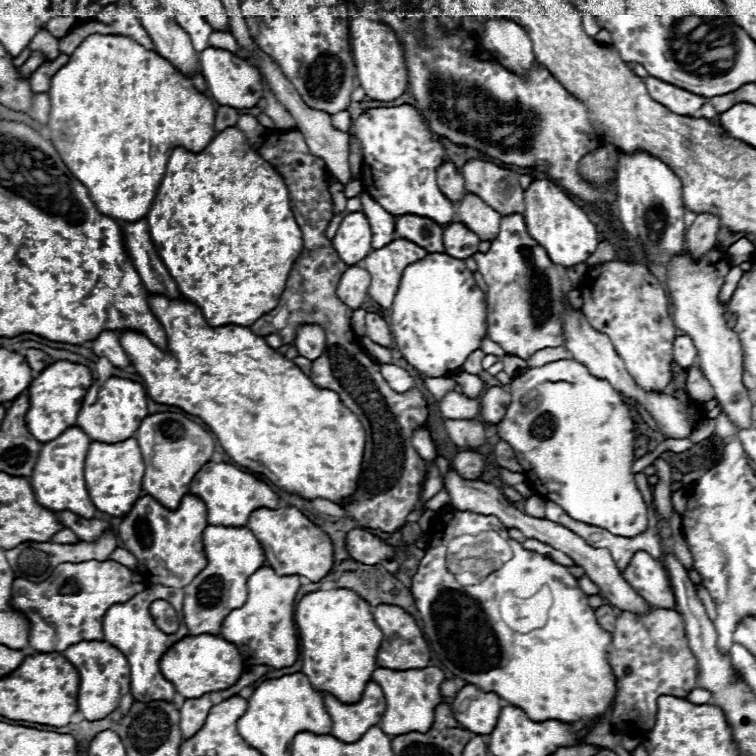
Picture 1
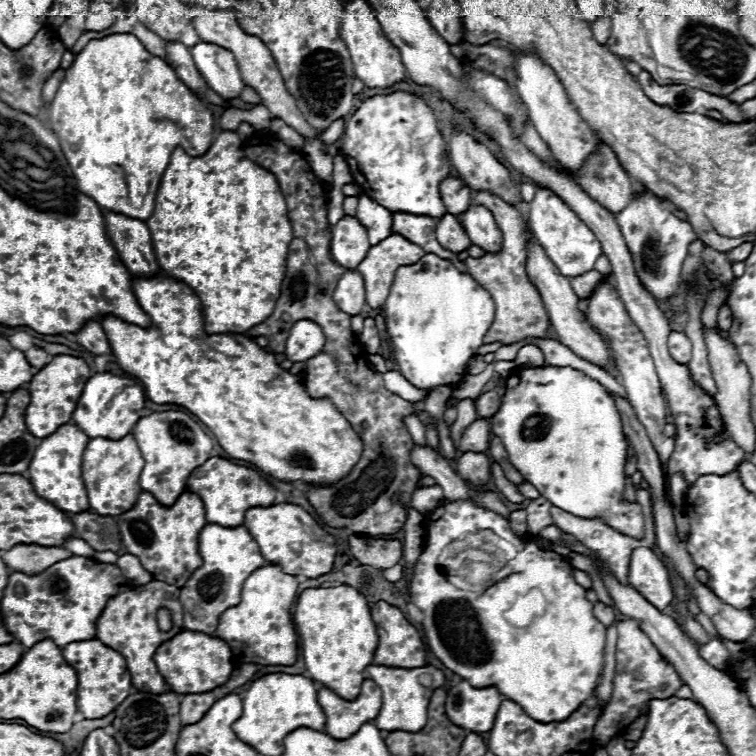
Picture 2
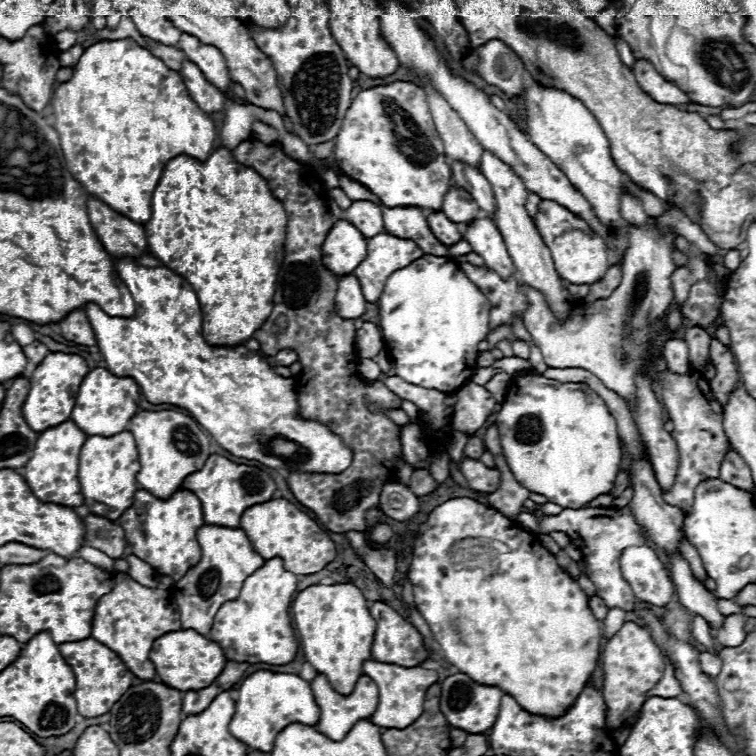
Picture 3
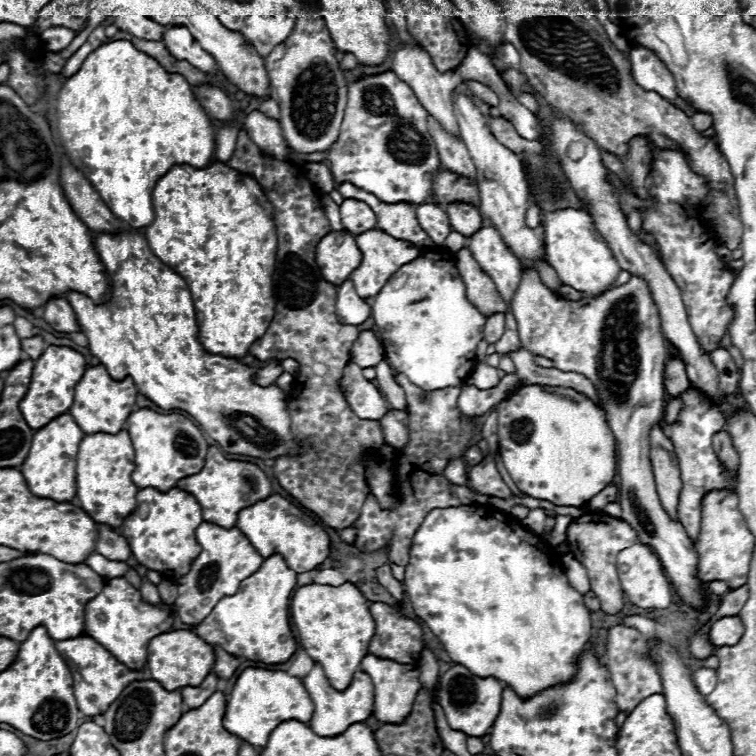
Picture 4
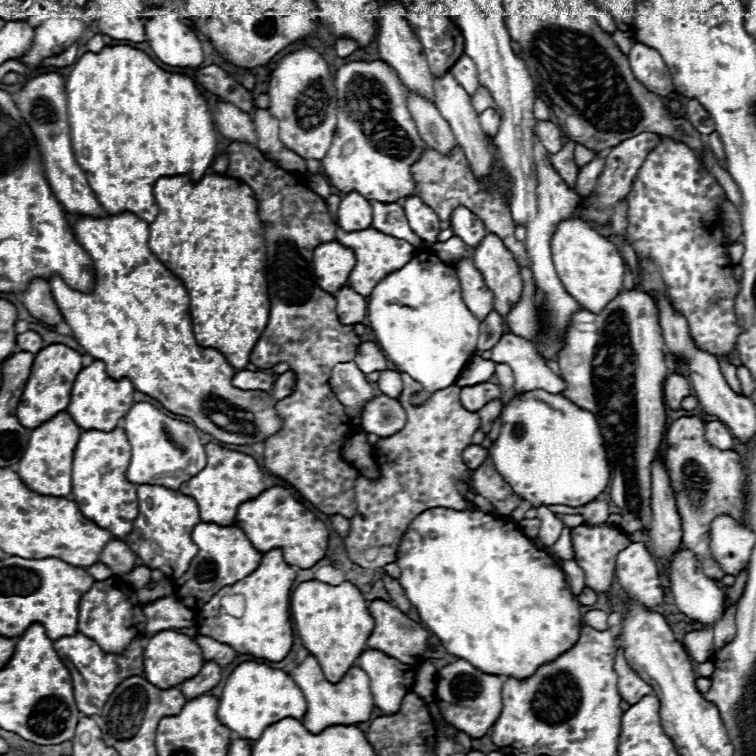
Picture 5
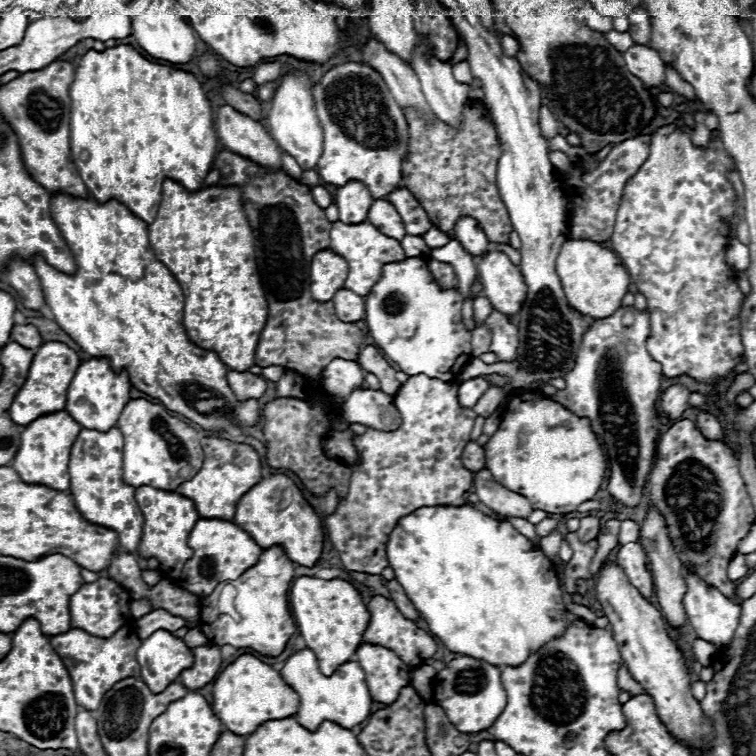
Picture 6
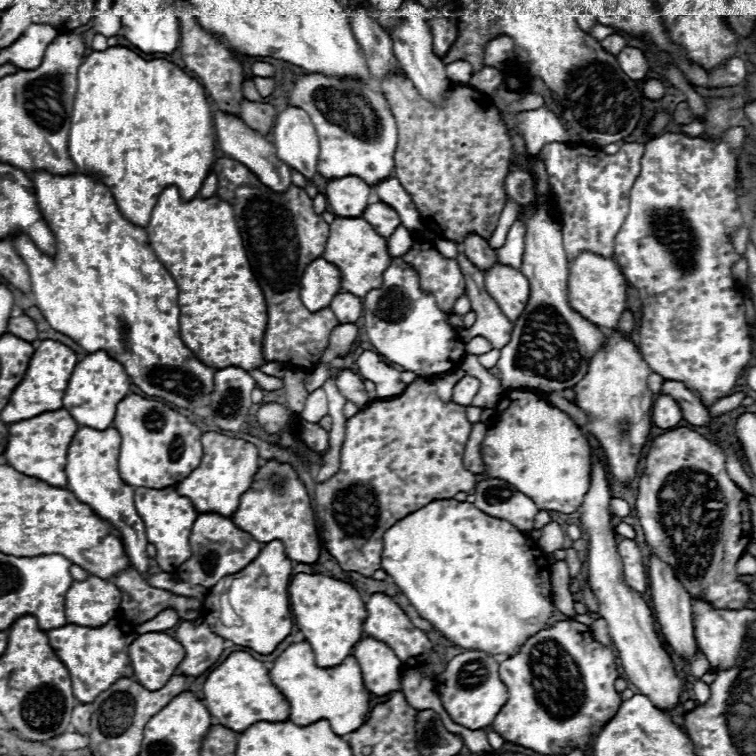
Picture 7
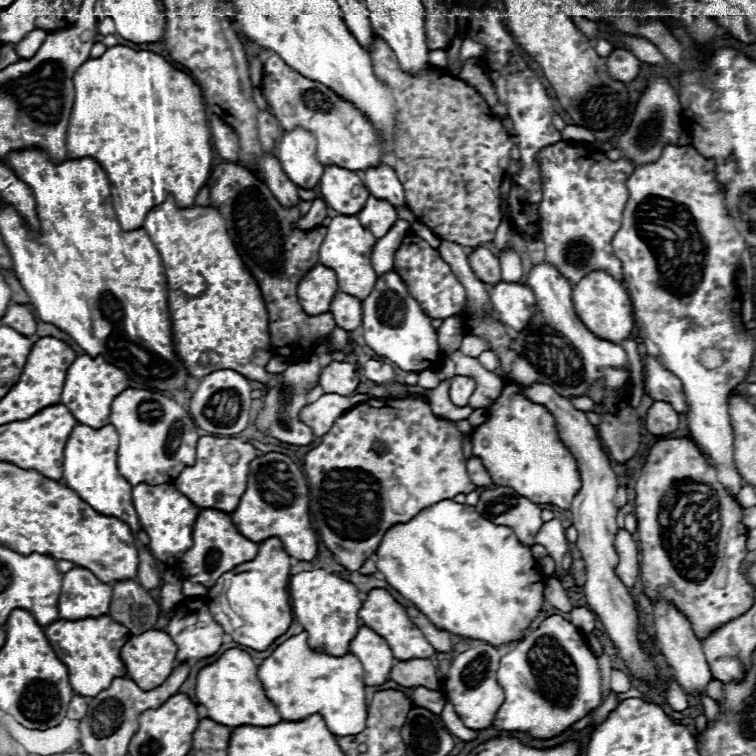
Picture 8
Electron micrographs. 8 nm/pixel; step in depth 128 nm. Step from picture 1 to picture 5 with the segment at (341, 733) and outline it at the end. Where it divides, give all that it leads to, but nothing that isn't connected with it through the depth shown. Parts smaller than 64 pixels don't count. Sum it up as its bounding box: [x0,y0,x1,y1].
[288,654,374,734]

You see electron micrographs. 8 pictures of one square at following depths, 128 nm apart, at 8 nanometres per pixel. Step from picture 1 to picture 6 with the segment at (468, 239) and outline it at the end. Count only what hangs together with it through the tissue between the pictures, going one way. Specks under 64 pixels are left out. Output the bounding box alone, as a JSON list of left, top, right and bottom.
[386,188,432,236]

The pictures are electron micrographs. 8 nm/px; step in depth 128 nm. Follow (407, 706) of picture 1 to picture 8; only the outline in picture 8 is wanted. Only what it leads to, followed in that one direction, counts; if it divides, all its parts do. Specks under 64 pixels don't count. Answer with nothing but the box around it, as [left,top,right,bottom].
[350,626,394,686]

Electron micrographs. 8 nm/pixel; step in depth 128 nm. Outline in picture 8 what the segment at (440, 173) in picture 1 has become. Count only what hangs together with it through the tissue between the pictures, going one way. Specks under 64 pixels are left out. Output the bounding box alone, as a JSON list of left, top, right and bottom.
[468,248,500,286]

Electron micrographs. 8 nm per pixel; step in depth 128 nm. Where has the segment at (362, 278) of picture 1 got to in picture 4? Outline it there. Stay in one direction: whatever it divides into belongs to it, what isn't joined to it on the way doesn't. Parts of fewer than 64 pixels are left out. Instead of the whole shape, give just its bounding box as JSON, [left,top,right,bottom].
[336,280,370,324]

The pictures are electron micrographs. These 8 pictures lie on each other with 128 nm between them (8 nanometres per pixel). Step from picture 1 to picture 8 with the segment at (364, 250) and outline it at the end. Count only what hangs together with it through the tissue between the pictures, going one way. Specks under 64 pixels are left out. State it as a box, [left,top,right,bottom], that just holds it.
[298,264,338,316]

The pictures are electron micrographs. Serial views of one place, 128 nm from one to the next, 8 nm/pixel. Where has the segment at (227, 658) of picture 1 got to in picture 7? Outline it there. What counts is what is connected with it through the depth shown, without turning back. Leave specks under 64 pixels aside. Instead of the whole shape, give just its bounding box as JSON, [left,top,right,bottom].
[128,634,184,690]

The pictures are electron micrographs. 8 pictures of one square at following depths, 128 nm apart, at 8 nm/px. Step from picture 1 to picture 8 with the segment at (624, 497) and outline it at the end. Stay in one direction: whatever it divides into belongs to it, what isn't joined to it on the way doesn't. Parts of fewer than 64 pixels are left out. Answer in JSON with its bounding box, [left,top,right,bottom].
[470,380,580,508]

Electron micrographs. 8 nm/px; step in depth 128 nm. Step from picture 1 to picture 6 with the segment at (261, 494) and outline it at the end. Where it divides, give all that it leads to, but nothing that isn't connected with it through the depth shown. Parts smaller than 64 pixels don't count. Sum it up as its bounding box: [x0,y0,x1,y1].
[176,436,262,520]

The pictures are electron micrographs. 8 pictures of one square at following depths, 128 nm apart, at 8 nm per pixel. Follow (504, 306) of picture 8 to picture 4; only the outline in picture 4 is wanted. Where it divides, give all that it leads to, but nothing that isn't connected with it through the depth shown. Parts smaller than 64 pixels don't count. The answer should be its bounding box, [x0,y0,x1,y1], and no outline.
[470,228,522,352]

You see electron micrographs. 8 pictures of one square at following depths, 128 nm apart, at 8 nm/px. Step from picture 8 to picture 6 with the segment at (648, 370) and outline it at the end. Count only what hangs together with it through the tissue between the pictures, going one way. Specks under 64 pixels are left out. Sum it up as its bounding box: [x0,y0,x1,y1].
[696,412,724,442]

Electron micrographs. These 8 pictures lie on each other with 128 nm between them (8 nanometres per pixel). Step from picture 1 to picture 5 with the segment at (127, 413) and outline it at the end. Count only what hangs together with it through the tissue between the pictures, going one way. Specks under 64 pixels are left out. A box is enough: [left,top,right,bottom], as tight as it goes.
[66,360,134,432]

